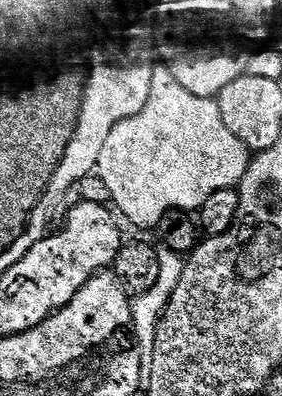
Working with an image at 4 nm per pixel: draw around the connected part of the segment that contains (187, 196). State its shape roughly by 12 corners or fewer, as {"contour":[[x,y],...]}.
{"contour":[[151,74],[95,175],[137,228],[237,188],[249,148],[216,99]]}

